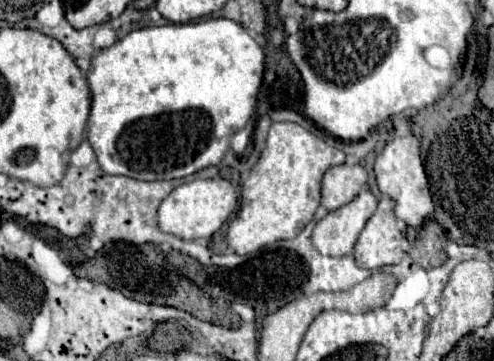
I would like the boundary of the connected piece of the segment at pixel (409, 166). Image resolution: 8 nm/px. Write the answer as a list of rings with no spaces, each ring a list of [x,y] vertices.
[[[414,135],[392,139],[376,157],[374,173],[376,173],[378,189],[382,191],[382,195],[392,197],[396,201],[396,207],[394,207],[396,217],[406,221],[406,225],[420,227],[428,219],[428,215],[434,211],[424,165],[420,159],[420,145],[418,145],[418,139]]]

